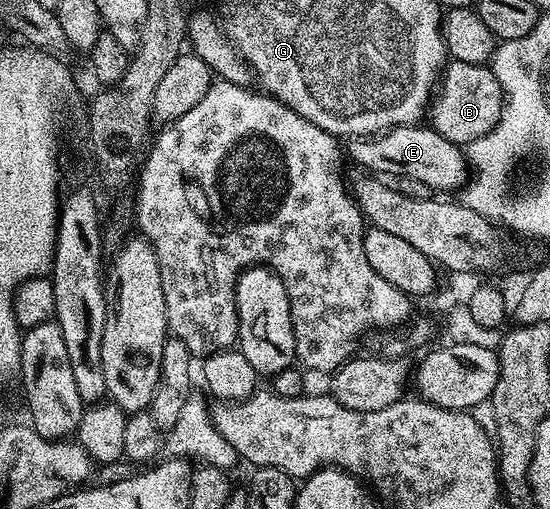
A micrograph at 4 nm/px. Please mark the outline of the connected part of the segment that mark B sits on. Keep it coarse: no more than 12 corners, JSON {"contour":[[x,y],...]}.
{"contour":[[449,61],[430,125],[464,148],[496,127],[504,90],[487,65]]}

